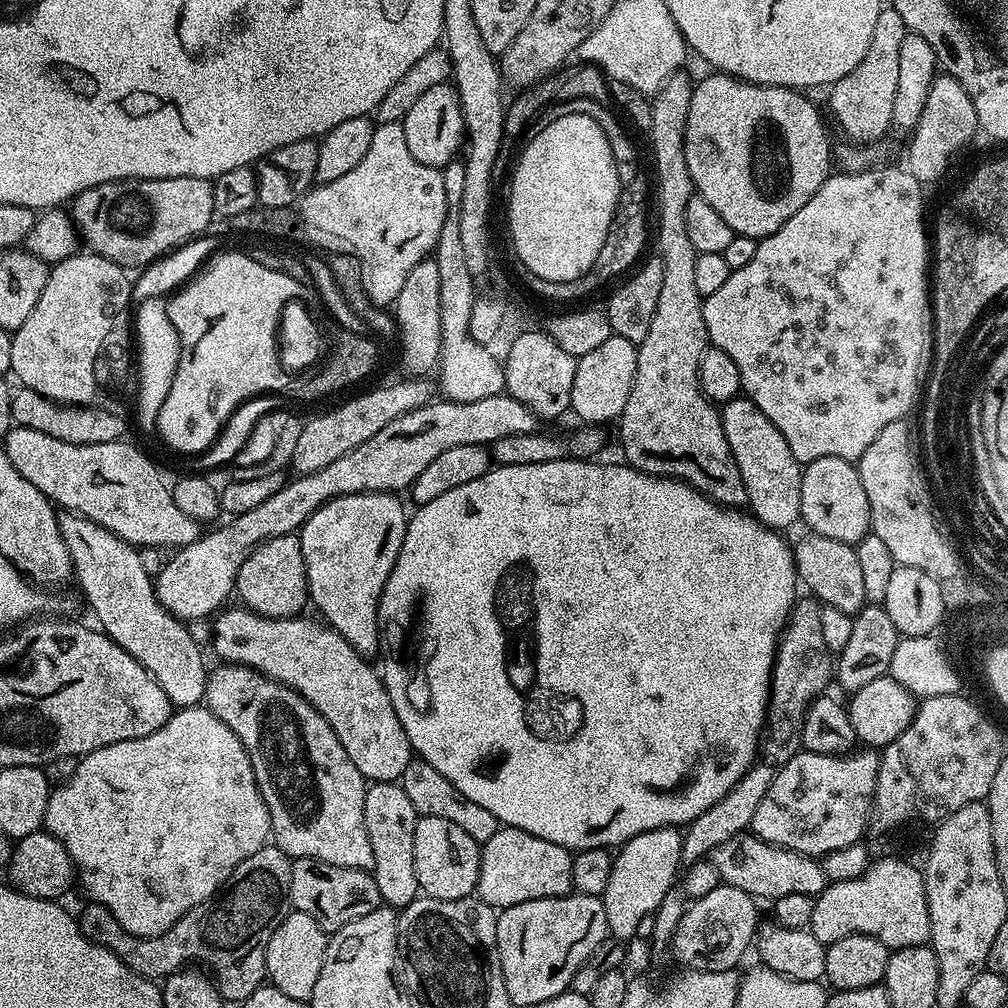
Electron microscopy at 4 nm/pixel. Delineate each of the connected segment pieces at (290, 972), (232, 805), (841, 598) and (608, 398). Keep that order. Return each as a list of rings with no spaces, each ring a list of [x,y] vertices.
[[[289,911],[274,934],[270,934],[270,942],[266,946],[266,976],[271,987],[282,990],[282,994],[290,994],[290,998],[311,1001],[314,986],[318,986],[318,974],[322,974],[328,941],[325,928],[310,918],[310,914]]]
[[[206,706],[173,711],[171,718],[158,730],[154,730],[154,734],[107,744],[79,757],[75,764],[76,769],[73,770],[72,777],[65,784],[60,784],[57,788],[55,785],[49,791],[44,828],[51,836],[58,838],[62,842],[62,846],[66,846],[75,871],[78,873],[79,883],[81,880],[85,890],[92,895],[89,897],[95,903],[106,906],[106,910],[110,910],[110,914],[114,914],[114,918],[118,918],[118,922],[123,928],[130,930],[130,934],[160,936],[166,930],[170,930],[170,926],[174,926],[174,922],[178,922],[178,918],[182,918],[182,914],[186,914],[194,906],[198,906],[198,902],[206,902],[206,898],[210,898],[210,894],[217,892],[222,886],[222,882],[226,882],[226,878],[230,878],[232,871],[243,860],[250,858],[250,854],[254,854],[259,848],[265,847],[269,843],[272,819],[258,788],[258,782],[254,778],[254,766],[250,762],[238,734],[234,734],[234,730],[230,730],[230,726],[226,726],[226,722],[219,720]]]
[[[807,534],[800,541],[795,541],[796,575],[799,583],[809,588],[811,595],[821,605],[857,613],[866,603],[866,589],[862,579],[862,569],[858,563],[855,547],[846,542],[838,542],[834,538]]]
[[[613,334],[602,342],[602,346],[590,350],[590,354],[579,357],[574,374],[574,390],[572,391],[571,411],[581,416],[581,421],[593,425],[605,425],[606,420],[619,421],[622,410],[626,406],[626,398],[630,398],[630,386],[634,382],[638,354],[637,345],[626,338]]]

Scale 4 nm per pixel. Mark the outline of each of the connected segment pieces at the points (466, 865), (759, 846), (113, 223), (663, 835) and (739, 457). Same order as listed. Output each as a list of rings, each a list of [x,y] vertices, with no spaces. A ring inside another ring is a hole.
[[[420,816],[414,826],[414,872],[418,874],[420,891],[423,895],[439,900],[461,900],[476,892],[476,883],[480,877],[481,845],[462,826],[448,822],[446,818]]]
[[[748,830],[726,838],[726,842],[722,842],[712,851],[710,859],[723,883],[746,890],[746,894],[754,898],[765,896],[768,902],[774,902],[786,894],[806,894],[815,898],[830,883],[819,859],[803,856],[801,852],[792,852],[789,848],[767,844],[761,836]]]
[[[183,176],[182,178],[154,178],[153,180],[111,180],[105,184],[99,184],[88,190],[82,190],[76,195],[75,200],[70,204],[70,215],[76,221],[79,235],[82,237],[89,249],[98,256],[104,256],[107,260],[112,260],[115,264],[120,265],[125,270],[133,270],[132,268],[140,268],[151,265],[153,260],[159,260],[161,256],[173,251],[177,246],[183,246],[189,240],[199,237],[201,234],[207,233],[208,223],[214,220],[214,194],[212,193],[212,180],[203,180],[202,178],[194,178],[193,176]]]
[[[676,826],[646,830],[619,845],[612,858],[610,882],[606,882],[602,897],[611,939],[628,942],[636,936],[638,921],[655,913],[662,898],[677,883],[683,855],[684,837]]]
[[[743,394],[723,405],[720,421],[746,486],[747,507],[751,515],[761,520],[767,528],[777,530],[785,530],[792,523],[797,523],[802,506],[802,466],[794,454],[790,454],[790,446],[786,446],[782,430],[778,430],[778,426],[774,426],[774,422],[770,422],[770,418],[758,410],[756,403]]]

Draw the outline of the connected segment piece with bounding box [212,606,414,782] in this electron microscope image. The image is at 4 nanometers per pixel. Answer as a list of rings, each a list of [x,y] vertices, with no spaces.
[[[225,607],[215,617],[217,620],[212,628],[212,648],[221,656],[219,659],[224,662],[239,662],[247,668],[254,668],[308,699],[330,722],[346,754],[350,754],[350,762],[358,766],[365,781],[399,781],[400,775],[414,758],[414,749],[408,740],[407,730],[398,718],[393,697],[385,681],[382,676],[380,681],[379,674],[368,665],[371,663],[357,652],[356,647],[346,642],[344,636],[339,636],[332,627],[319,619],[303,620],[305,617],[300,614],[287,618],[273,618],[262,616],[251,608],[235,607]]]

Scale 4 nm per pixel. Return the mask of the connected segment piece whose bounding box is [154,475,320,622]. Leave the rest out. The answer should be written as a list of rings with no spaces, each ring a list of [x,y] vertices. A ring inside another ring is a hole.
[[[297,475],[289,479],[283,488],[262,506],[254,506],[254,510],[246,510],[246,514],[232,516],[229,524],[216,528],[213,532],[205,531],[194,542],[184,548],[175,549],[172,556],[164,564],[164,569],[154,576],[156,596],[171,616],[177,620],[193,622],[203,616],[211,617],[225,607],[224,599],[233,595],[238,578],[238,570],[242,570],[242,562],[256,549],[258,544],[265,544],[270,538],[287,536],[304,527],[304,523],[320,506],[312,506],[308,500],[308,482],[310,477]]]

